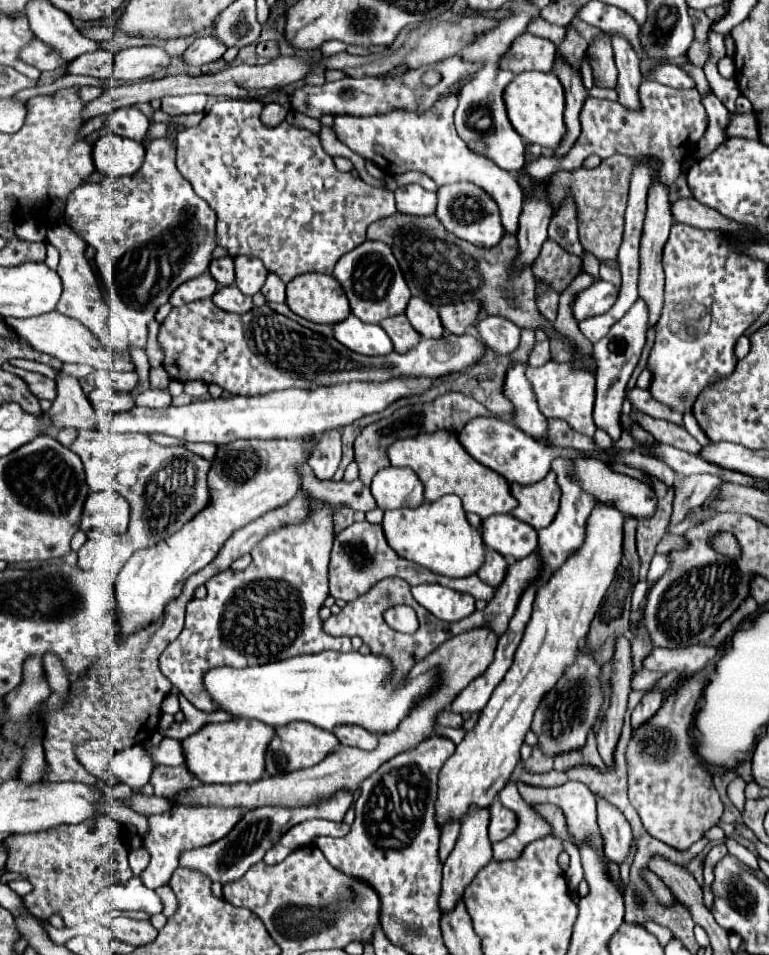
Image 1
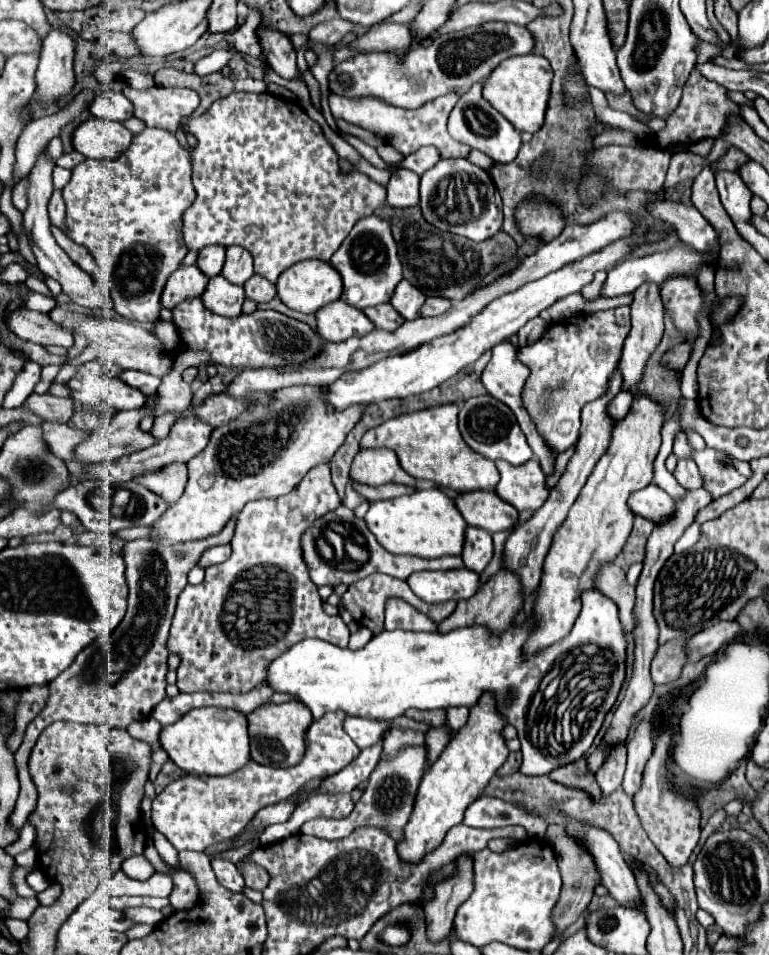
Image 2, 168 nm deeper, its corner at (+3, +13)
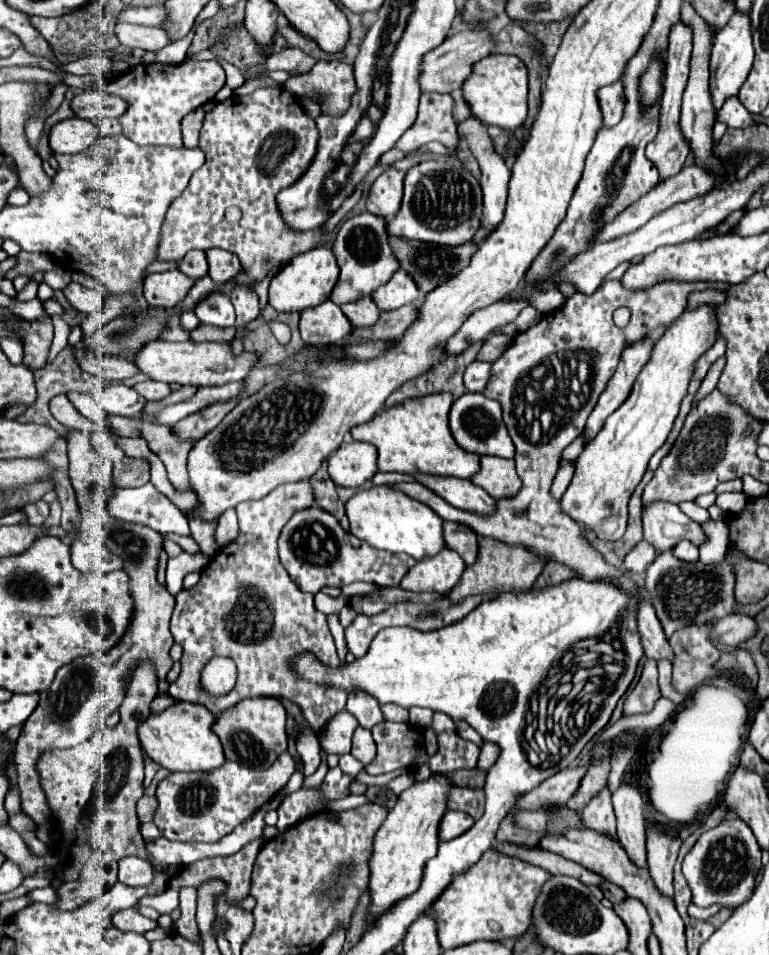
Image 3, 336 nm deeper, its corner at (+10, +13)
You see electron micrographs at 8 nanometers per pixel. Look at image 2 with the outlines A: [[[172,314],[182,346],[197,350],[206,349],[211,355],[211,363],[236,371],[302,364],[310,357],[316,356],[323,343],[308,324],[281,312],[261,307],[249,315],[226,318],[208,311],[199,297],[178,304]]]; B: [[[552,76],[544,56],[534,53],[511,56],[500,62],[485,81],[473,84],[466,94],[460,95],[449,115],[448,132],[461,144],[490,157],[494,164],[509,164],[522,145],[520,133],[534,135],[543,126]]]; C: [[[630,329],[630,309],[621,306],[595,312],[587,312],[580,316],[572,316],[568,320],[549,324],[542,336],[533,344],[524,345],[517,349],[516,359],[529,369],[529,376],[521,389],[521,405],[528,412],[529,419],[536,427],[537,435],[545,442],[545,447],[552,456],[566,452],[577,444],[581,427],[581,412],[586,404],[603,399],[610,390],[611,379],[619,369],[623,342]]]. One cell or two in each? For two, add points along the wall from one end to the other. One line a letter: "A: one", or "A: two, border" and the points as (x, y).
A: one
B: two, border (483, 82), (481, 88), (482, 97), (519, 133)
C: one

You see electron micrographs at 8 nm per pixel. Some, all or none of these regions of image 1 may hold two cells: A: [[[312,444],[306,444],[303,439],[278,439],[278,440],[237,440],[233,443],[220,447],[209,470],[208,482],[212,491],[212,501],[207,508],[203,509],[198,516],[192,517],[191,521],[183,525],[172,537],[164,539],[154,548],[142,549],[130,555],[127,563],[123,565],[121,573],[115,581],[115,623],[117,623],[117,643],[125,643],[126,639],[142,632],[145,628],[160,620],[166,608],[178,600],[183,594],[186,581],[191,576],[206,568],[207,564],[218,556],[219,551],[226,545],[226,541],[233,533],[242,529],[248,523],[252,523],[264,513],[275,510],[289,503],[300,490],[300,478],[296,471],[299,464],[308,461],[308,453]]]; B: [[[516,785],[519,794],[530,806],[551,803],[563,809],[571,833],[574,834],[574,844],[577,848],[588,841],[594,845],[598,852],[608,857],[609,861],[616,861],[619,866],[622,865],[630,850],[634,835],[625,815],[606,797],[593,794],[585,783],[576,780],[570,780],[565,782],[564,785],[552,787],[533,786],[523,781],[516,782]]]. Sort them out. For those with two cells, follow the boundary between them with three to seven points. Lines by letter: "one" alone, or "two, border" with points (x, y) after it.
A: one
B: two, border (595, 795), (593, 797), (595, 801), (596, 822), (603, 843), (602, 853)

